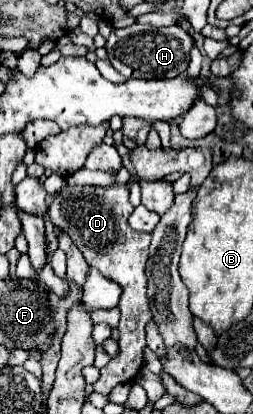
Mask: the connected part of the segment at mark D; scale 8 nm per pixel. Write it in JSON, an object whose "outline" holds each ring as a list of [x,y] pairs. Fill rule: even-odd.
{"outline":[[[113,185],[113,187],[63,187],[51,201],[49,201],[49,217],[51,221],[69,237],[75,241],[75,245],[81,249],[85,261],[99,269],[107,279],[113,279],[121,285],[123,295],[119,301],[121,309],[121,321],[119,321],[119,353],[101,369],[99,381],[93,385],[93,389],[101,395],[109,395],[113,387],[119,383],[135,381],[143,367],[145,357],[145,327],[151,321],[149,303],[145,297],[145,265],[149,259],[149,233],[137,233],[129,227],[127,219],[133,211],[133,205],[129,201],[129,189],[125,185]]]}

